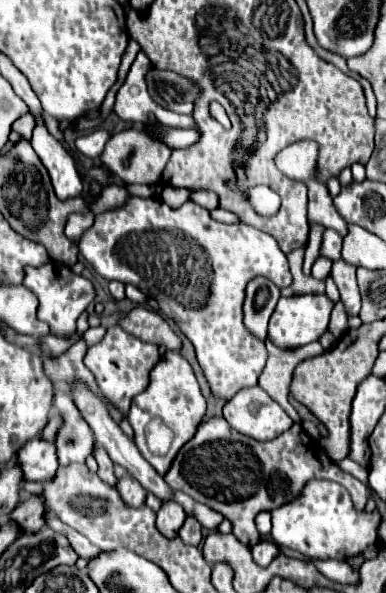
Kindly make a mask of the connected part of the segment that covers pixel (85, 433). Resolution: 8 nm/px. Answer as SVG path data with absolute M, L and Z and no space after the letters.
M62 390L54 392L54 406L58 410L66 410L62 426L58 428L58 434L54 440L58 464L64 466L64 464L70 464L72 460L86 462L86 458L94 454L94 448L96 448L96 438L92 428L76 410L76 404L66 392Z

